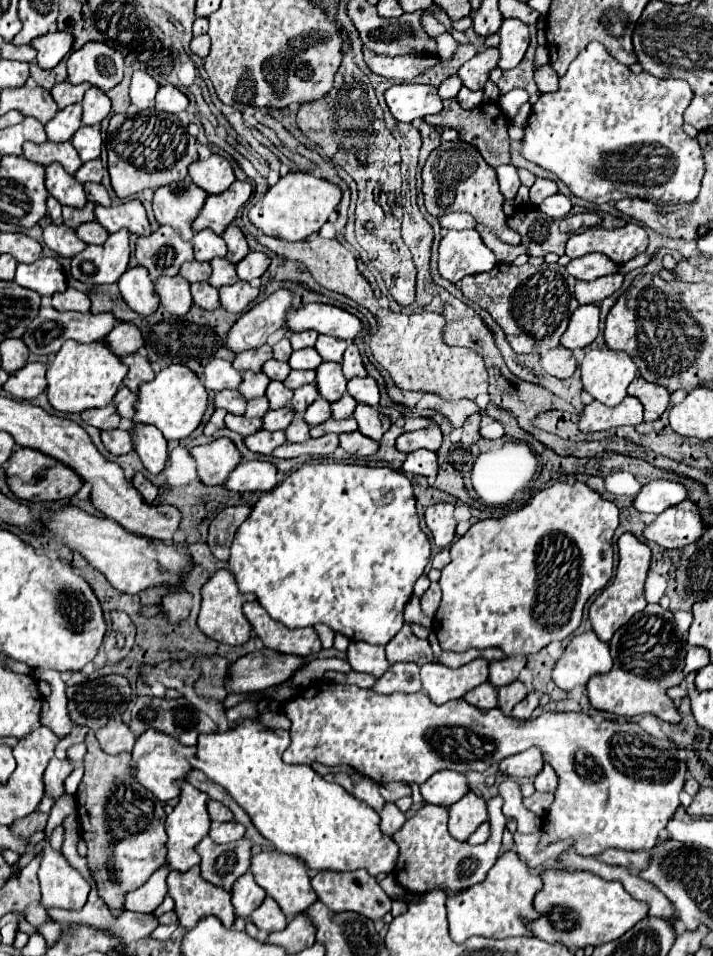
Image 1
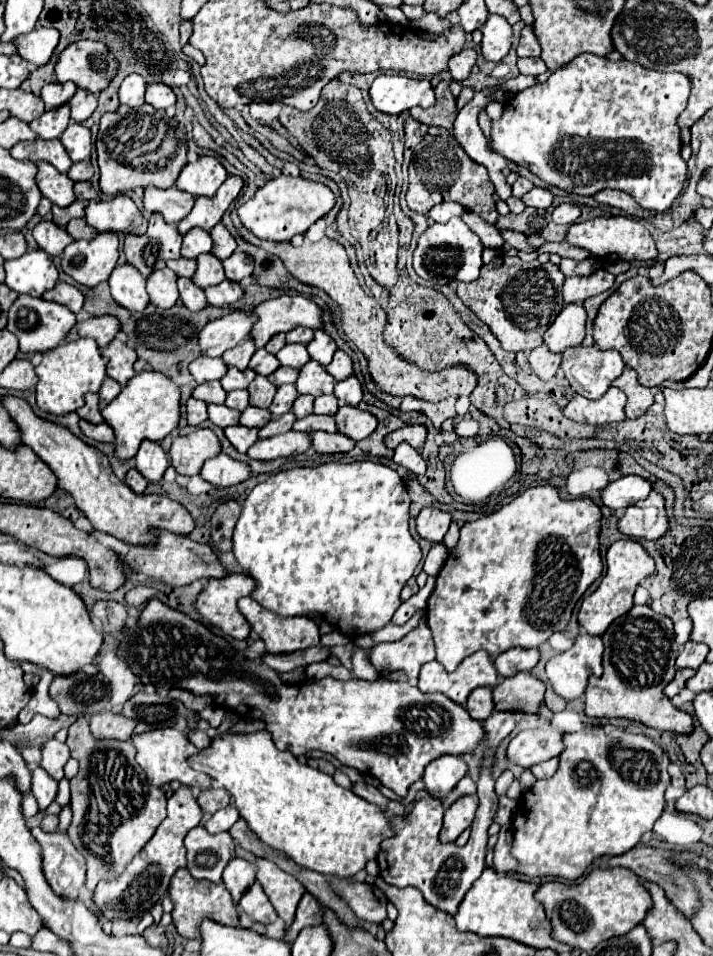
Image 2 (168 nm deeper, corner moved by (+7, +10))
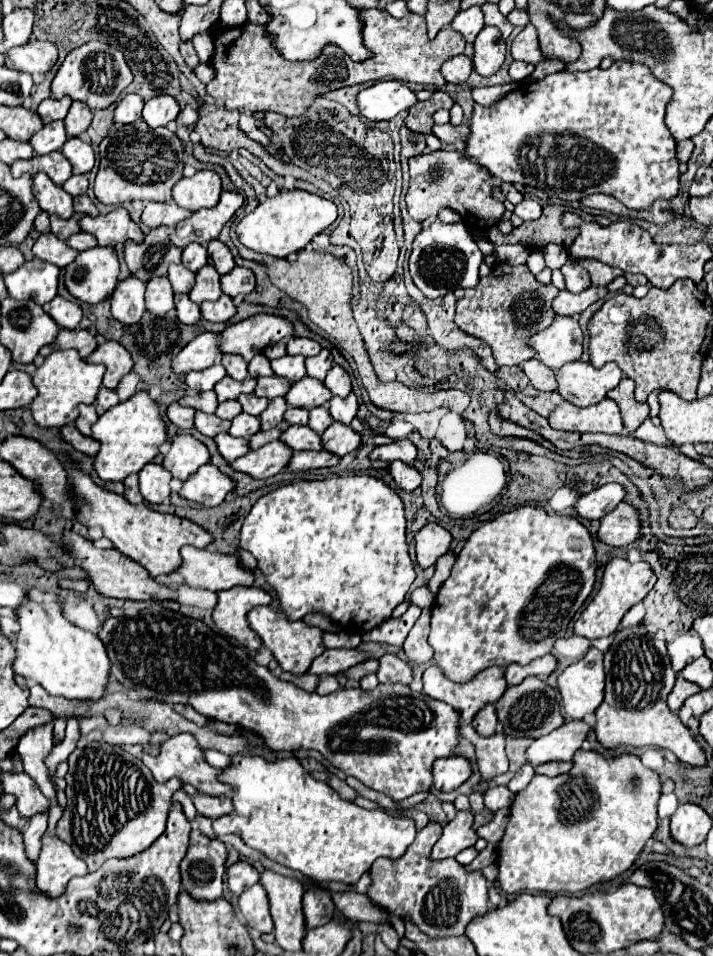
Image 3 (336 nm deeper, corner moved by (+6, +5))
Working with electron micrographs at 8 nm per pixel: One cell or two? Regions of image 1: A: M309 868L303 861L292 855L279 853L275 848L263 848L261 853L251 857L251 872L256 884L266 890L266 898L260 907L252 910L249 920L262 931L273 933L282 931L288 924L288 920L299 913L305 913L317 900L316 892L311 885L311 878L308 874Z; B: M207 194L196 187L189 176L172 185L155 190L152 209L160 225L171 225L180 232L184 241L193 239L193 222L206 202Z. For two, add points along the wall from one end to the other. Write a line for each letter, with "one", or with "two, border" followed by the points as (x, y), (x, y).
A: two, border (267, 896), (279, 906), (288, 918)
B: one

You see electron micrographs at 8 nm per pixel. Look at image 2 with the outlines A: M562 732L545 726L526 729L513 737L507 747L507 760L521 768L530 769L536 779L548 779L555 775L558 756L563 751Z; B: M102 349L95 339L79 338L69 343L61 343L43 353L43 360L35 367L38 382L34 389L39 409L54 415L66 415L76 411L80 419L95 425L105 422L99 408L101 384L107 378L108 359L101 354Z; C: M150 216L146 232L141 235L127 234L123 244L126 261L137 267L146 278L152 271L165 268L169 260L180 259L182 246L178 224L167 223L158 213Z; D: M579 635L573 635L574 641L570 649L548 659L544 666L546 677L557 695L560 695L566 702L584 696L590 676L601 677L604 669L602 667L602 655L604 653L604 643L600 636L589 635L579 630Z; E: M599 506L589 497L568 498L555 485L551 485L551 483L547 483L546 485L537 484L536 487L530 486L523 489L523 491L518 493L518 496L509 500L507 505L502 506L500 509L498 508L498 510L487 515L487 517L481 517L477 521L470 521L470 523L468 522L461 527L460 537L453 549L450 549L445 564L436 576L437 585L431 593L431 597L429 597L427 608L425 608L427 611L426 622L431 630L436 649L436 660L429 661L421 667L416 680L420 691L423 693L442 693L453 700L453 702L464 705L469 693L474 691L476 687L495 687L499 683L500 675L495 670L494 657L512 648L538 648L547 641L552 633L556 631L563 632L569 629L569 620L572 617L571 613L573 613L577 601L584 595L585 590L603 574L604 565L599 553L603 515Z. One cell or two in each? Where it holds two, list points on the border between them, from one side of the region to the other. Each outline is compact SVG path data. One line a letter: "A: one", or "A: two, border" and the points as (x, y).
A: two, border (557, 757), (552, 756), (547, 760), (533, 764), (529, 768)
B: two, border (97, 393), (89, 391), (84, 396), (82, 405), (75, 410)
C: one
D: one
E: two, border (492, 658), (484, 650), (479, 649), (469, 654), (452, 670), (448, 670), (435, 660)

